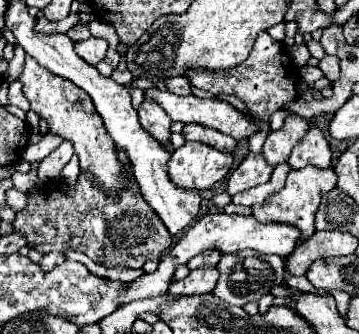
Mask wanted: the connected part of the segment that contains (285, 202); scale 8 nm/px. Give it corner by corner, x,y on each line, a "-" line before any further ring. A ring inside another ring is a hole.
304,167
304,169
290,169
288,177
286,177
286,185
274,193
272,197
268,197
264,203
260,205
252,205
252,213
258,221
266,223
266,221
282,221
282,223
290,223
296,225
302,231
302,237
310,237
316,229
314,229
314,215
316,215
316,207
320,205
320,199
324,193
328,193
332,187
336,187
336,173
332,171
332,167
326,169
316,169
316,167

